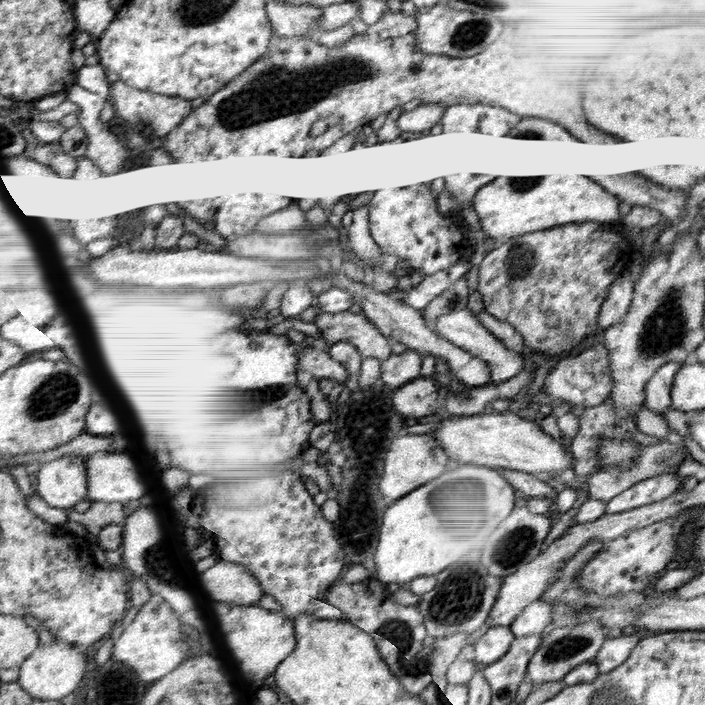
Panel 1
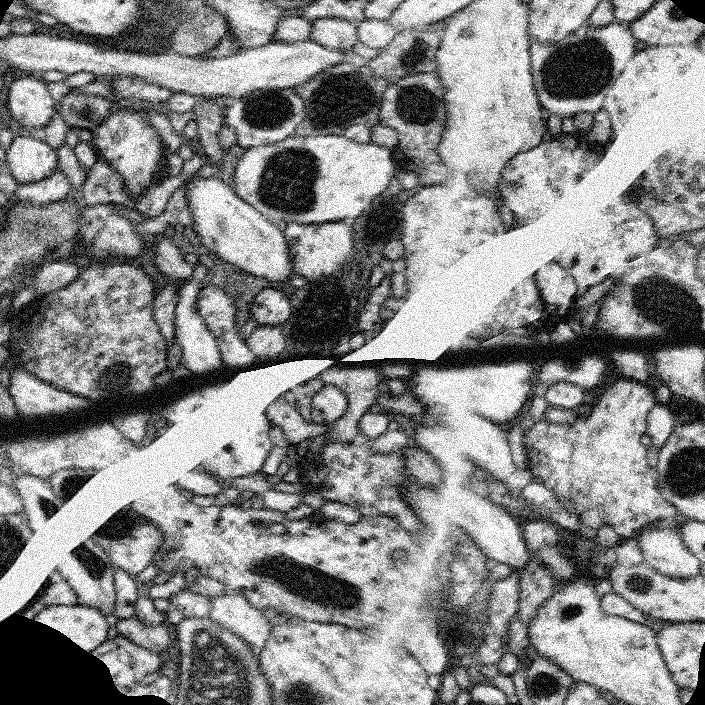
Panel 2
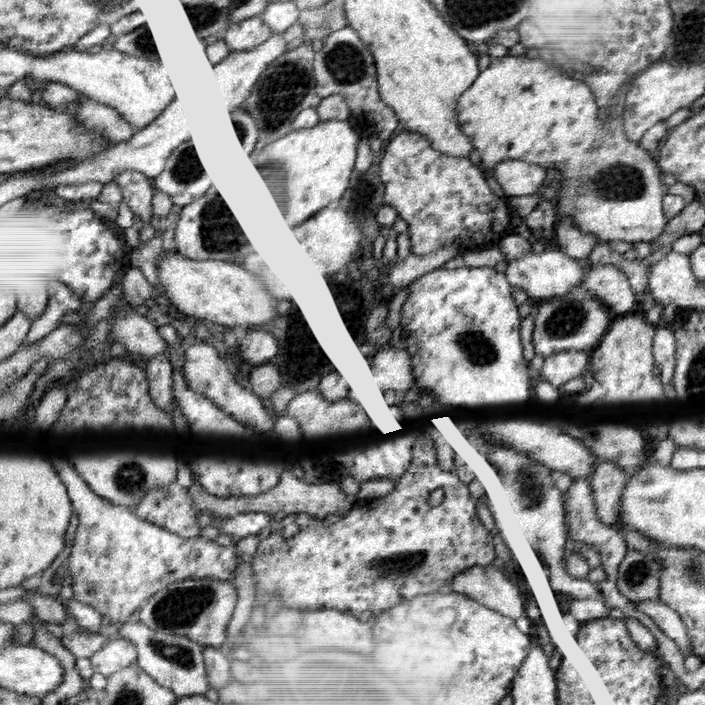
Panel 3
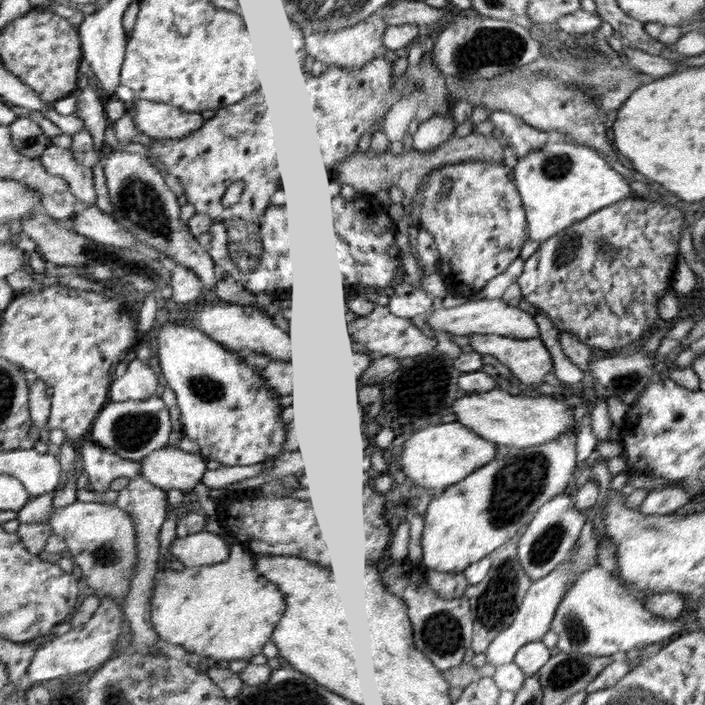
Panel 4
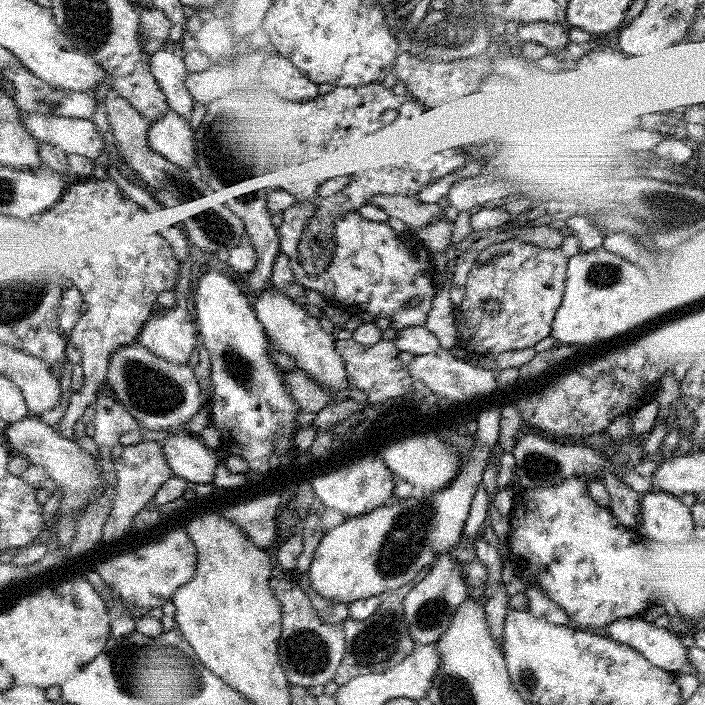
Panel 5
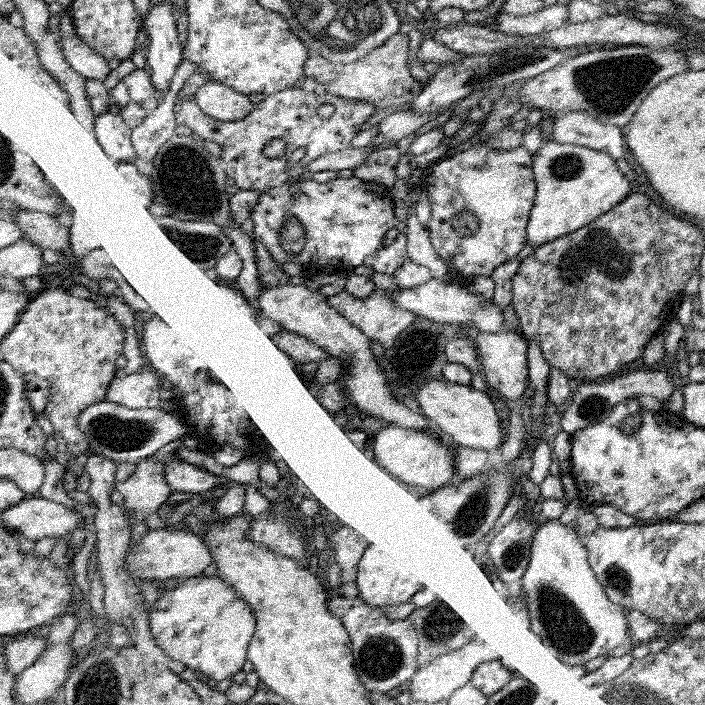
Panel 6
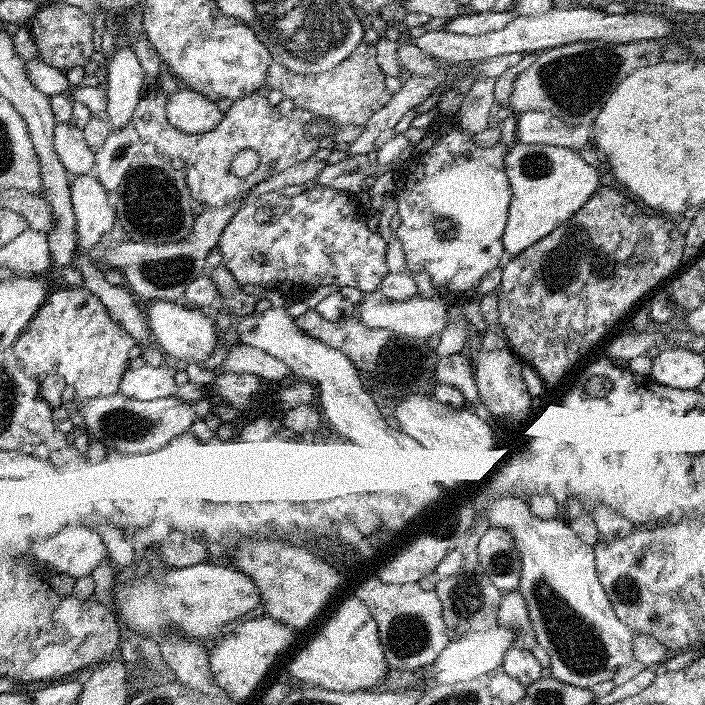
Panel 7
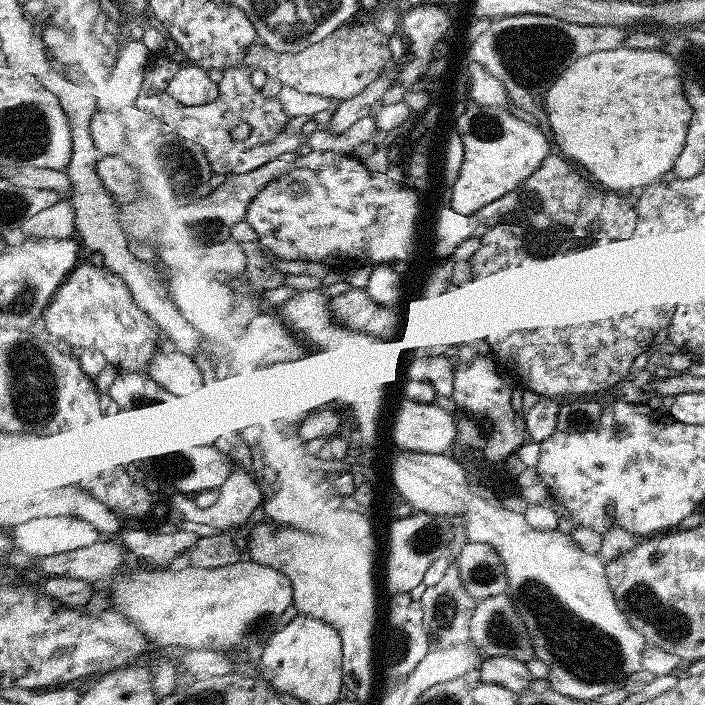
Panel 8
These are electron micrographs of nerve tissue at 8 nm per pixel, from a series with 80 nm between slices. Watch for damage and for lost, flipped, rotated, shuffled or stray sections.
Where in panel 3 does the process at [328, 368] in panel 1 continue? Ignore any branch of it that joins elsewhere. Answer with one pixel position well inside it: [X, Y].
[388, 369]

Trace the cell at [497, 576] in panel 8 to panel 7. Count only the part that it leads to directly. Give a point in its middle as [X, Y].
[499, 554]

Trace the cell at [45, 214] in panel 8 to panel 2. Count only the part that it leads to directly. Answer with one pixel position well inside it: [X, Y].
[663, 598]

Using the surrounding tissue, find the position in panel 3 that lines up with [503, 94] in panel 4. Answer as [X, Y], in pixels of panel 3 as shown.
[178, 558]

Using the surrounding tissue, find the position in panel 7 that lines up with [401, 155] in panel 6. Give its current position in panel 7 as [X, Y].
[373, 163]

